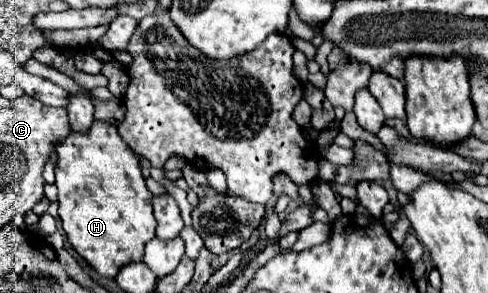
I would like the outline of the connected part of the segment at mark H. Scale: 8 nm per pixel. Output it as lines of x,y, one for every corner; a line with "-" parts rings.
87,91
69,93
67,111
75,131
71,129
65,139
55,143
59,217
73,249
99,275
115,277
123,265
143,257
145,243
155,237
157,223
151,207
153,195
145,187
137,155
127,147
113,123
93,121
93,109

